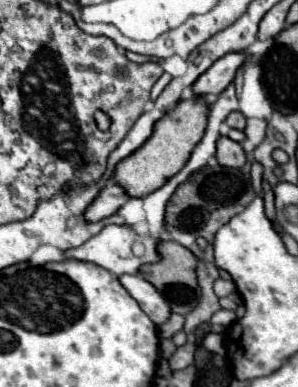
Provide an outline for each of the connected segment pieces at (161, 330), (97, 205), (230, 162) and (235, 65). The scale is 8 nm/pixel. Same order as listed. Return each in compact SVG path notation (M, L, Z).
M173 313L169 320L158 327L158 335L161 339L171 339L175 333L181 331L184 325L184 317Z
M111 179L105 183L97 201L93 201L93 205L89 205L85 217L87 217L87 221L99 221L103 217L109 217L129 199L131 197L127 195L127 191L115 179Z
M221 137L217 141L217 161L223 167L233 167L233 169L241 169L247 163L241 143L237 143L229 137Z
M227 53L215 61L193 85L197 95L219 95L229 83L233 83L239 67L245 63L245 53Z

